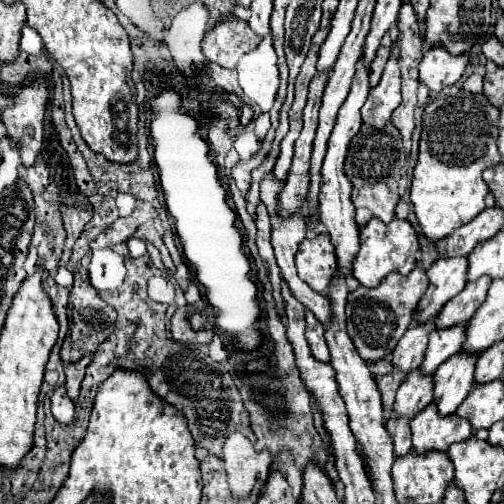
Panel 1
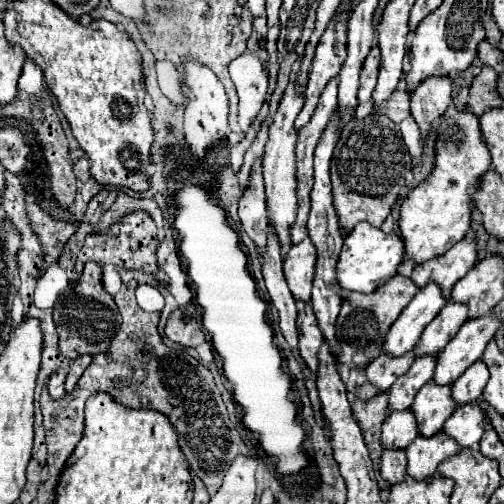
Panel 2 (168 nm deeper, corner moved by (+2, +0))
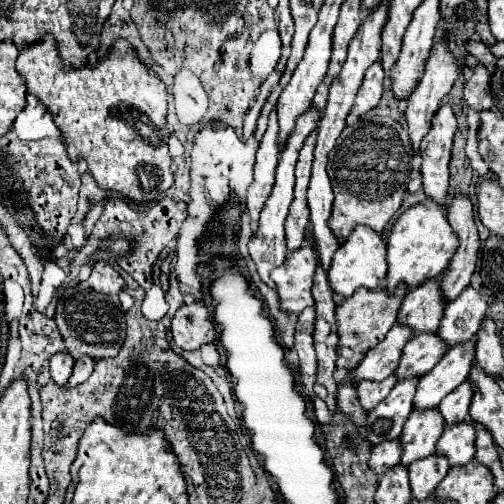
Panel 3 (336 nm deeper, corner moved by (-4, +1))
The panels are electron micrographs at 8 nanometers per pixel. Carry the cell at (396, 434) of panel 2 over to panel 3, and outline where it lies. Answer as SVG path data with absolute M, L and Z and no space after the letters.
M400 438L396 440L384 440L380 444L376 444L372 448L372 456L370 456L370 468L378 474L384 474L386 468L392 468L394 464L398 464L402 458L402 444Z

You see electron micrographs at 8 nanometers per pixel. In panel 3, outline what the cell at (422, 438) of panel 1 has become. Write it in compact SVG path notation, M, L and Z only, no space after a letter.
M426 456L408 466L410 472L410 488L414 498L428 498L440 484L440 480L448 474L450 464L446 456Z

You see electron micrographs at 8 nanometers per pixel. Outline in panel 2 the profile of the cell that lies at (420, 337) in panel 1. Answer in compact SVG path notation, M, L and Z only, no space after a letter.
M406 353L402 357L390 357L390 355L380 355L376 357L364 371L366 371L366 381L372 383L378 393L384 393L392 387L392 383L404 375L414 361L412 353Z

